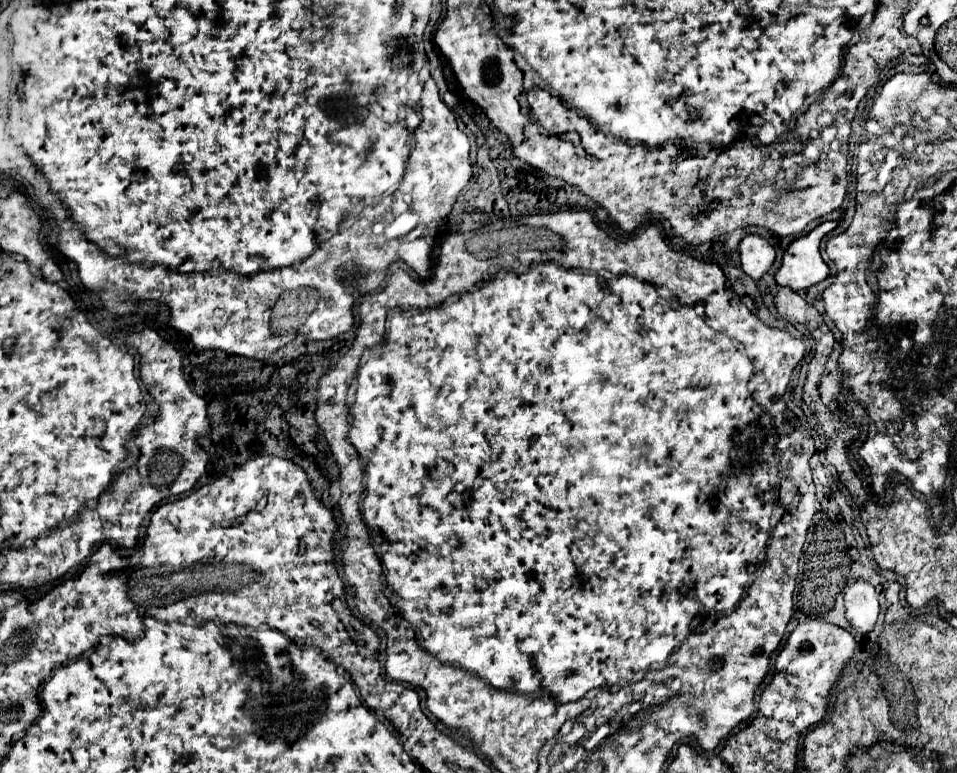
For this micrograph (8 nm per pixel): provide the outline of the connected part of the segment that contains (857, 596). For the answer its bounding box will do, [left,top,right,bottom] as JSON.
[844,582,880,636]

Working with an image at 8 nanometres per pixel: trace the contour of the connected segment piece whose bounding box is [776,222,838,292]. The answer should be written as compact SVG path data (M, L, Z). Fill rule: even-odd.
M822 222L810 234L796 238L784 254L782 268L776 272L776 282L798 292L826 280L830 268L820 256L820 242L836 226L838 222Z

